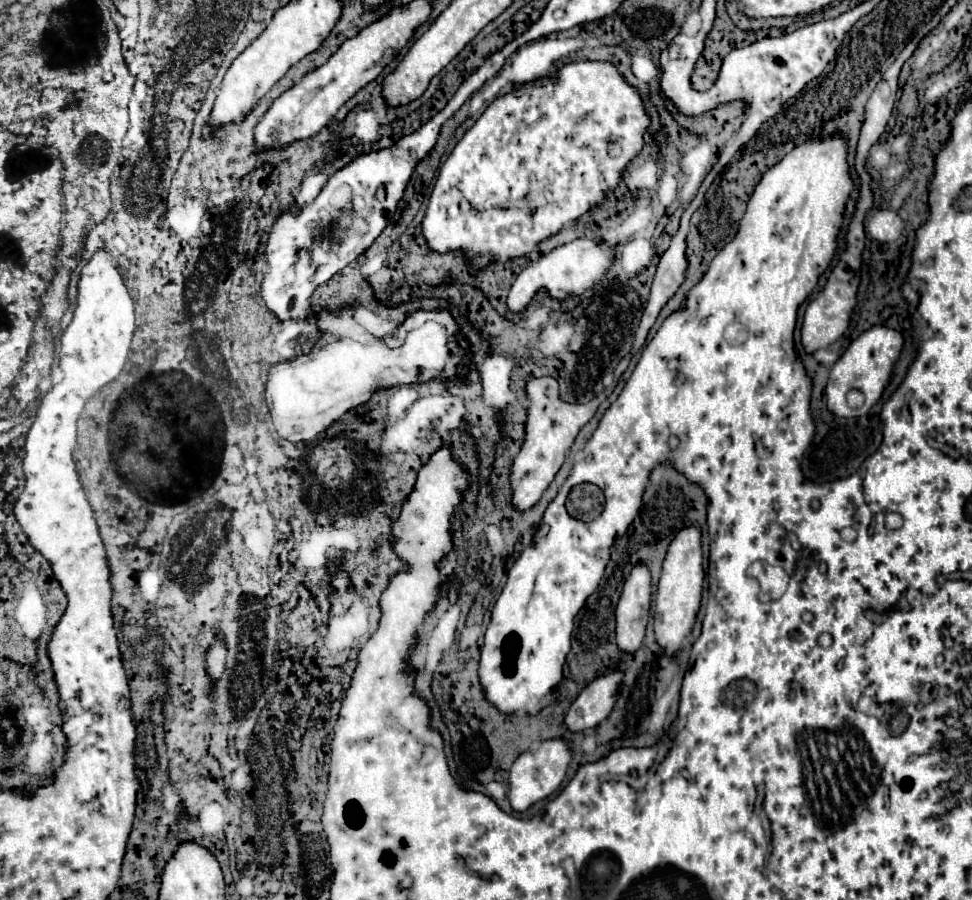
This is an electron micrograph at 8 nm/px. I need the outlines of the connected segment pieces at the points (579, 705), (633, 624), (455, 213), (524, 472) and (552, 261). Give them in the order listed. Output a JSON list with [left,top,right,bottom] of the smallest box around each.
[[564,671,622,733],[616,563,650,655],[422,61,650,273],[510,377,604,511],[508,239,612,313]]

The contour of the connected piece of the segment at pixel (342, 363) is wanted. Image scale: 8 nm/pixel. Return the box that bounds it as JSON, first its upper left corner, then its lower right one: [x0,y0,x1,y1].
[266,309,470,441]

